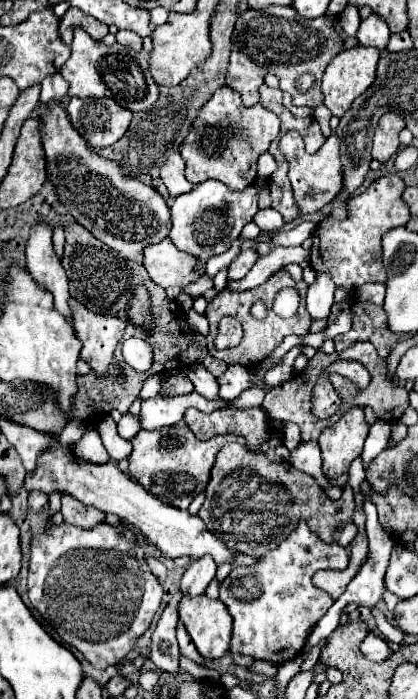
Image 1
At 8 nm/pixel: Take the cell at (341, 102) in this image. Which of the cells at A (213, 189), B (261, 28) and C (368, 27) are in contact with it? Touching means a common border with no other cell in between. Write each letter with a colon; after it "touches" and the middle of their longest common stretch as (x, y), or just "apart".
A: apart
B: touches (323, 75)
C: touches (372, 47)

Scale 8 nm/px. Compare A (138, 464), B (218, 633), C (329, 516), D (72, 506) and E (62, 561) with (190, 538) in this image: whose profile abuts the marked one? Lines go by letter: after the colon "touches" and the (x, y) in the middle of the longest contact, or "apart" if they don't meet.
A: touches (158, 496)
B: apart
C: touches (215, 533)
D: touches (83, 503)
E: touches (131, 527)

